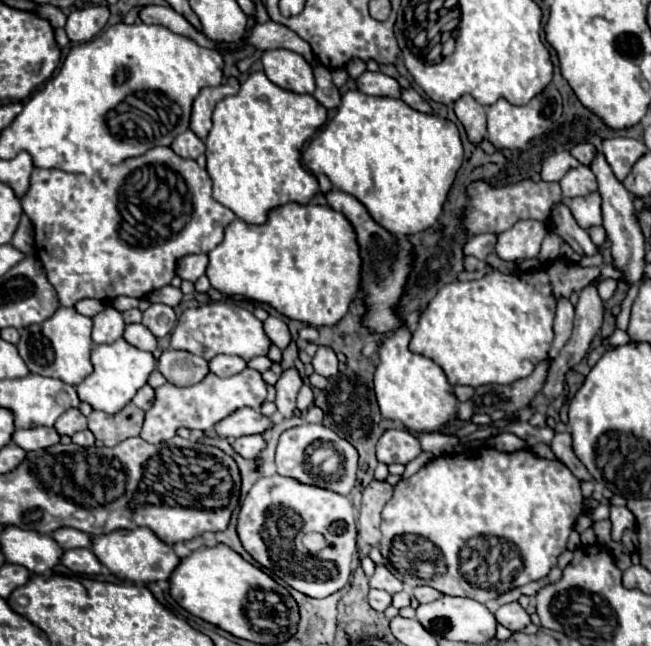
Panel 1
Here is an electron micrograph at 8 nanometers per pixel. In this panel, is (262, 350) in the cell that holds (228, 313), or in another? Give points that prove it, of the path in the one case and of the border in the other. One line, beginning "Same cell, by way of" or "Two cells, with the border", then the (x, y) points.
Same cell, by way of (239, 335)

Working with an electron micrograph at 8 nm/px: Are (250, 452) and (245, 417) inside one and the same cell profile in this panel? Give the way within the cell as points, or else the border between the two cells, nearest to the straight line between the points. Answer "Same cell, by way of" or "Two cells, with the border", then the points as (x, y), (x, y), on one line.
Two cells, with the border (229, 439), (239, 438), (240, 436), (251, 436), (252, 434), (264, 434)

